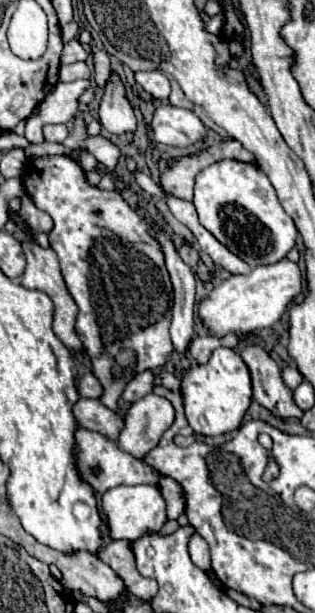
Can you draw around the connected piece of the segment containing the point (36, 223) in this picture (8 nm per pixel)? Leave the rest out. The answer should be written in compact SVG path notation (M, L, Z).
M28 194L22 196L20 214L26 218L26 222L30 224L30 228L32 228L34 232L40 232L40 230L50 232L50 228L52 228L52 218L50 218L48 214L44 214L44 210L36 208L34 202L32 202L32 198L30 198Z

